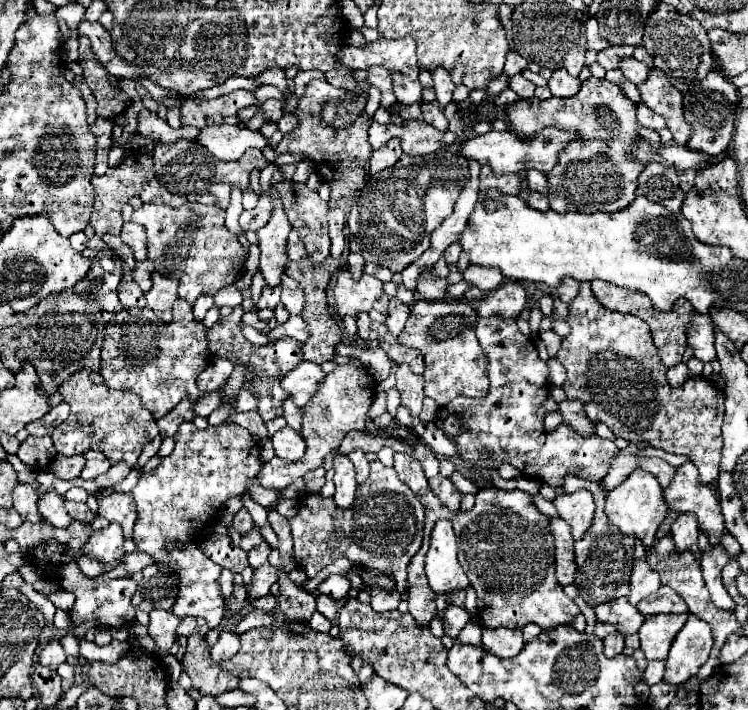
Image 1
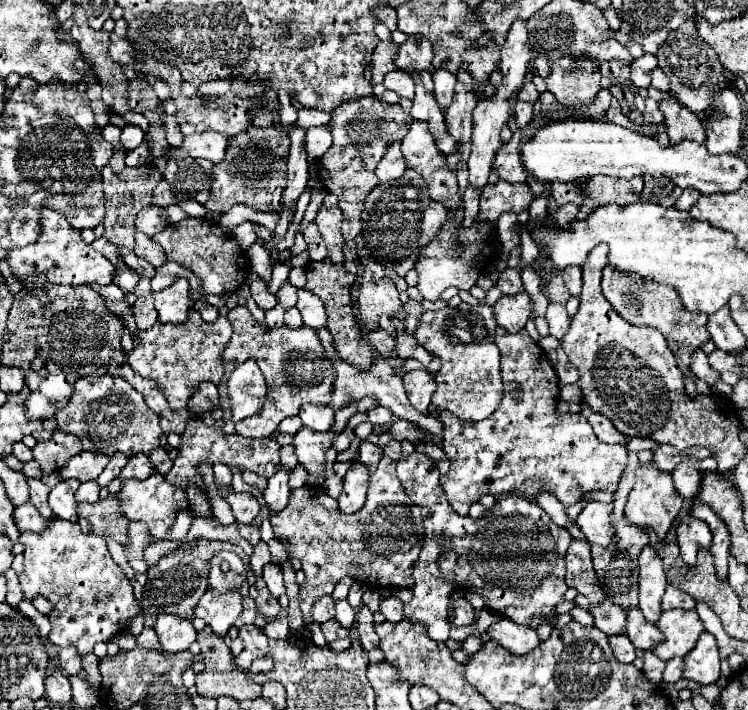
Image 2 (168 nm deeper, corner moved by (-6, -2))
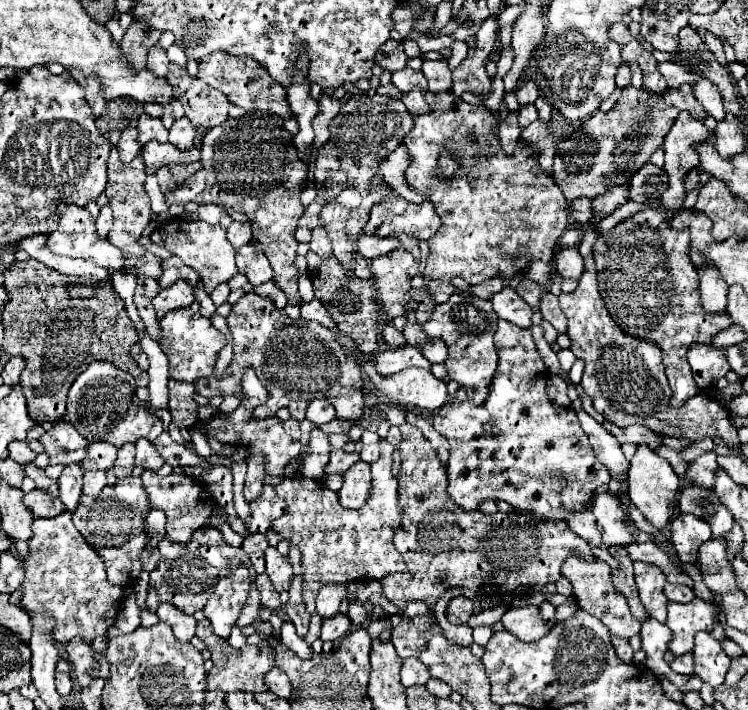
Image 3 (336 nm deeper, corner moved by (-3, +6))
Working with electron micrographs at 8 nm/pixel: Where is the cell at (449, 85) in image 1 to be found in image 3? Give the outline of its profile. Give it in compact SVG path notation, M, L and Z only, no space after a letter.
M445 58L441 60L425 60L423 62L423 74L429 82L427 92L439 94L451 88L451 68Z

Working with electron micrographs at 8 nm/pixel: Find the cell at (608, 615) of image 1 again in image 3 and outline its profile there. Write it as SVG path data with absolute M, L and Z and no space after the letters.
M645 618L641 622L641 648L645 650L647 654L647 660L645 660L645 666L657 674L657 676L665 676L669 678L671 674L671 668L669 664L663 660L663 654L667 652L667 642L671 640L671 632L665 624L657 622L655 618Z

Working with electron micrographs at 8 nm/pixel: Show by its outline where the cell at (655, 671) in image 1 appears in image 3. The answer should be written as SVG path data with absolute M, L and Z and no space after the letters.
M681 654L675 656L675 660L669 664L673 672L677 674L693 674L693 654Z

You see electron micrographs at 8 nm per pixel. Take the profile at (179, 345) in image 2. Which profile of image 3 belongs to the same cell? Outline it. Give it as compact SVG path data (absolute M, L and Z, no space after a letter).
M193 302L191 308L179 308L179 310L165 314L159 320L159 326L161 326L159 344L161 344L161 350L165 352L165 356L169 358L169 364L171 364L169 378L171 380L193 384L199 378L211 376L211 372L215 368L217 354L225 346L225 336L211 324L209 318L203 318L199 314L197 302Z

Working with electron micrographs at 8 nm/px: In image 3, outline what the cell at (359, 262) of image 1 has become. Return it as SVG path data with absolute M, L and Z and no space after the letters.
M361 234L357 240L357 252L365 258L379 258L391 254L395 248L399 248L397 238L377 238L377 236L367 236Z

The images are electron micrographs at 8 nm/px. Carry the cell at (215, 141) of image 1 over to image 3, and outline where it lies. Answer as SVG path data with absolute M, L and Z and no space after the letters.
M151 140L151 142L147 142L147 148L143 148L143 162L147 166L147 174L157 172L161 166L167 166L173 162L187 162L189 164L195 160L201 160L201 150L197 146L183 152L177 146L173 146L171 142L161 144L157 140Z

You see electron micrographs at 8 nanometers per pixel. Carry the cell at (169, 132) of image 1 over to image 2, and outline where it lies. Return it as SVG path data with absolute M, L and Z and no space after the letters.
M166 118L166 140L168 140L170 146L180 146L182 140L184 140L184 136L182 136L174 118Z

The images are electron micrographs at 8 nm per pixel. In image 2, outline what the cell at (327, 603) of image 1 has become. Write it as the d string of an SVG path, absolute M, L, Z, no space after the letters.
M346 600L336 602L336 620L340 624L344 624L346 628L352 628L352 624L356 622L356 612L352 610L352 606Z

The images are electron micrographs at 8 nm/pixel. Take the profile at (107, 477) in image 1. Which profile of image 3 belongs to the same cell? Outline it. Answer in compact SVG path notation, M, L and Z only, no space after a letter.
M141 440L135 444L137 446L137 454L135 454L135 464L141 468L149 468L149 470L159 470L165 462L163 458L157 454L155 446L149 440Z

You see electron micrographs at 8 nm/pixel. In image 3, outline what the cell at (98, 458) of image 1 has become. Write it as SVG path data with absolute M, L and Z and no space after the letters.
M123 444L117 452L117 458L115 458L115 464L113 464L113 472L117 478L125 478L125 476L131 476L131 470L135 468L135 444Z

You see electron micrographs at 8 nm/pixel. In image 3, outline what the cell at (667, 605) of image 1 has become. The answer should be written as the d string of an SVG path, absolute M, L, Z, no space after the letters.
M667 582L665 584L665 596L671 600L671 602L689 602L695 598L693 590L689 586L683 586L683 584L671 584Z

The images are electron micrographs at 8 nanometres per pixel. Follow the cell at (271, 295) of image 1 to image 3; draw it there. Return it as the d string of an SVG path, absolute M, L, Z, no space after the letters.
M243 246L237 250L237 268L243 276L249 278L253 286L269 282L273 278L269 260L263 254L255 252L251 246Z

